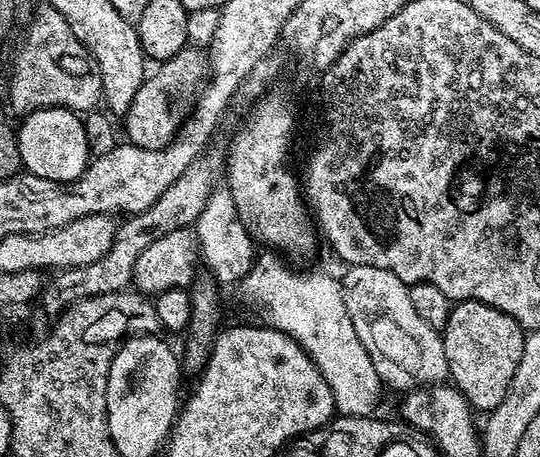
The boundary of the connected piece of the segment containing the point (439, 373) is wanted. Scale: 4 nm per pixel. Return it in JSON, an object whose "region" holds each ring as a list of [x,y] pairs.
{"region":[[[370,265],[349,266],[347,270],[339,280],[342,300],[381,384],[389,383],[399,393],[443,384],[449,378],[444,340],[441,332],[418,317],[408,296],[409,284],[386,269]]]}

